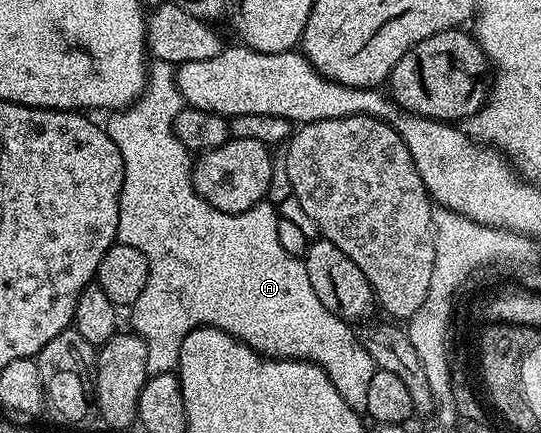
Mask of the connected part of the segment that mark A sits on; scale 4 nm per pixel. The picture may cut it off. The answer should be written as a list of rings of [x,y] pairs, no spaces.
[[[152,59],[147,66],[147,87],[144,88],[143,93],[127,107],[112,111],[108,115],[111,117],[105,120],[109,138],[113,138],[113,146],[117,146],[117,150],[121,150],[121,158],[123,159],[123,185],[119,199],[119,235],[117,240],[118,243],[125,246],[133,246],[133,250],[141,250],[141,254],[145,254],[145,262],[149,262],[149,282],[145,282],[145,290],[141,290],[141,298],[137,298],[137,302],[130,305],[129,308],[132,324],[130,327],[135,335],[140,336],[145,342],[148,373],[175,372],[179,362],[181,342],[184,338],[197,328],[217,328],[225,330],[230,336],[249,345],[251,349],[265,358],[307,360],[310,364],[315,364],[321,370],[325,370],[329,382],[333,382],[333,386],[337,386],[337,394],[341,394],[341,398],[345,398],[345,402],[353,411],[360,414],[366,413],[365,401],[367,401],[367,391],[369,391],[369,378],[373,378],[373,374],[377,371],[375,360],[365,350],[363,343],[359,341],[356,329],[348,321],[334,316],[329,310],[326,310],[325,306],[321,306],[317,294],[313,292],[309,283],[309,274],[305,270],[302,259],[288,254],[282,249],[277,233],[277,222],[280,217],[270,205],[271,202],[266,200],[247,211],[231,215],[206,204],[191,185],[193,156],[187,151],[187,147],[175,137],[173,127],[177,114],[181,114],[181,110],[185,107],[183,95],[179,93],[179,87],[175,81],[175,70],[176,65],[164,60]]]

